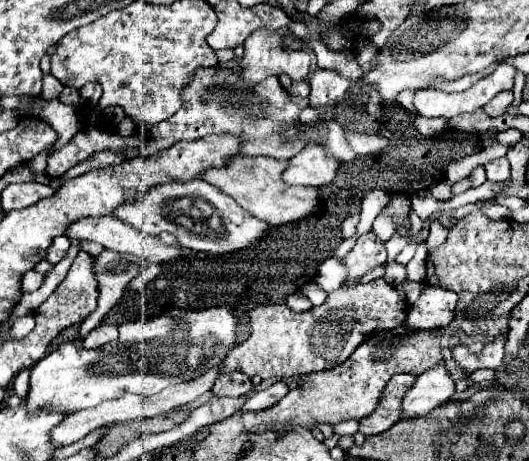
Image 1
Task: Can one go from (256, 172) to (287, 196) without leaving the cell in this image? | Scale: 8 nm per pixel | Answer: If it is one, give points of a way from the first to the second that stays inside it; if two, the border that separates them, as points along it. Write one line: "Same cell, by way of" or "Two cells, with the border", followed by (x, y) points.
Same cell, by way of (274, 190), (287, 197)

